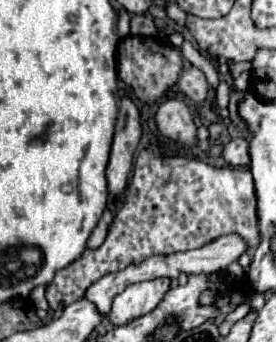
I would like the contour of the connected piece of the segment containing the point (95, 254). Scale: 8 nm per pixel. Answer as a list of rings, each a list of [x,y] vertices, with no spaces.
[[[142,150],[136,156],[132,178],[124,190],[122,206],[110,224],[104,244],[96,250],[86,248],[82,258],[60,270],[52,284],[46,286],[50,310],[66,308],[80,300],[90,284],[108,272],[140,264],[156,254],[174,254],[200,248],[224,234],[240,234],[254,250],[258,246],[256,196],[248,168],[214,168],[196,158],[158,156]]]

